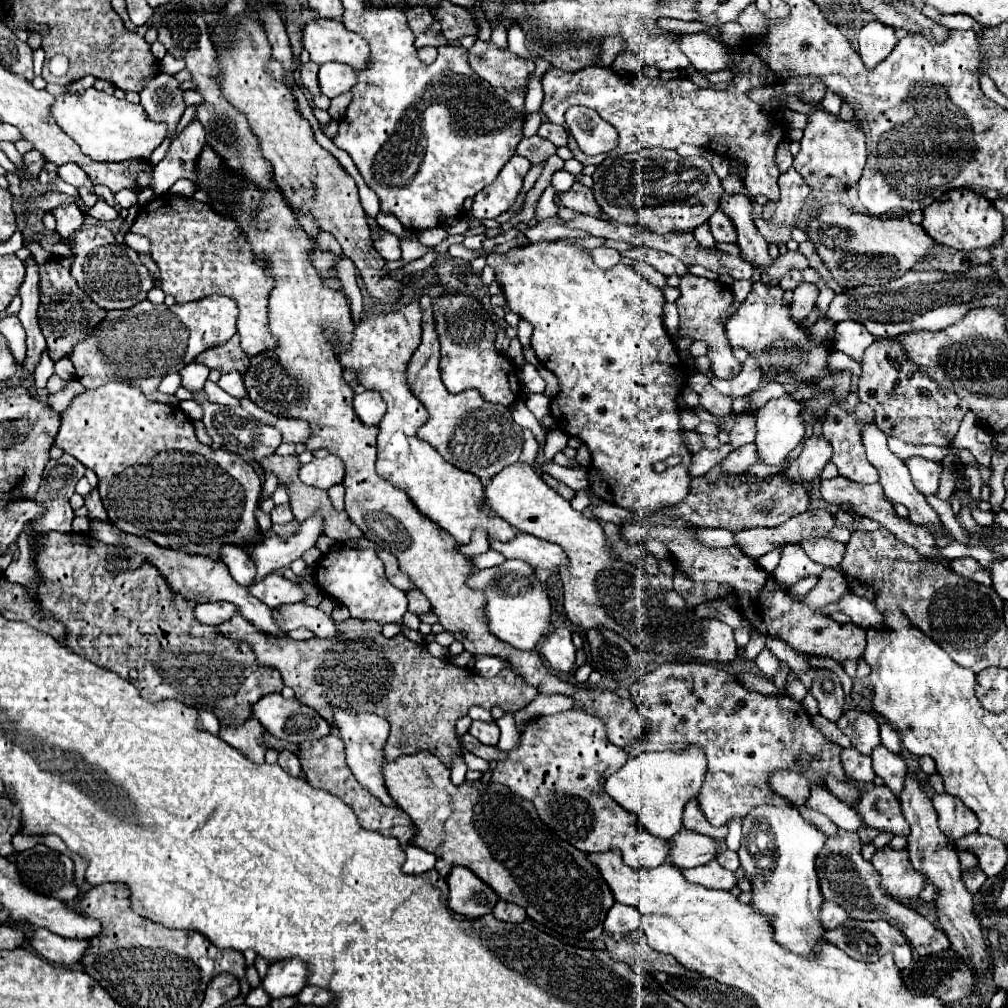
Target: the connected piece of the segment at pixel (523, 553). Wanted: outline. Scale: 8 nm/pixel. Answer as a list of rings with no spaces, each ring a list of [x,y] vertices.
[[[517,533],[515,539],[507,543],[489,539],[489,549],[501,553],[507,559],[523,559],[533,565],[533,569],[551,569],[557,573],[565,563],[565,553],[555,543],[533,537],[529,533]]]

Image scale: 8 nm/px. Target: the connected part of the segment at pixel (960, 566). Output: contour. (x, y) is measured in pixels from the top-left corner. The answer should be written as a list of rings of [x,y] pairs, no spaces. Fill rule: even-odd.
[[[963,557],[963,559],[951,559],[947,561],[947,565],[961,577],[967,577],[975,583],[981,583],[981,585],[991,585],[989,581],[989,573],[985,573],[985,569],[971,557]]]

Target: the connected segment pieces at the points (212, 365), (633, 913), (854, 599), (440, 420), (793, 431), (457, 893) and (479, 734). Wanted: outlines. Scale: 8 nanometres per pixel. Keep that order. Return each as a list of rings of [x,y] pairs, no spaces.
[[[233,335],[225,345],[201,353],[201,357],[195,357],[195,363],[203,363],[209,369],[217,369],[221,373],[239,371],[243,375],[249,369],[249,357],[241,349],[237,335]]]
[[[615,903],[605,919],[605,931],[609,933],[629,933],[639,929],[639,913],[629,905]]]
[[[849,593],[845,597],[841,597],[841,603],[839,603],[841,611],[847,613],[853,623],[857,623],[859,627],[863,629],[883,629],[885,623],[883,623],[883,617],[877,609],[873,609],[873,605],[869,605],[869,601],[865,601],[863,597],[857,597],[855,593]]]
[[[419,297],[419,309],[423,313],[423,343],[413,355],[407,373],[409,387],[429,411],[429,421],[419,429],[419,437],[431,443],[441,453],[441,457],[455,467],[469,471],[479,479],[491,479],[503,467],[509,467],[519,459],[523,449],[523,429],[513,421],[509,407],[485,401],[477,389],[469,389],[457,395],[445,389],[439,369],[441,353],[435,333],[431,297]]]
[[[791,395],[771,399],[757,411],[755,443],[757,443],[759,459],[765,465],[781,465],[781,461],[803,441],[803,437],[805,437],[805,425],[801,421],[803,411],[805,411],[805,405],[797,399],[791,399]]]
[[[455,867],[447,877],[449,907],[465,917],[483,917],[493,911],[499,897],[475,873],[465,867]]]
[[[473,721],[469,733],[479,739],[485,745],[497,745],[499,743],[499,727],[497,723],[485,723],[485,721]]]

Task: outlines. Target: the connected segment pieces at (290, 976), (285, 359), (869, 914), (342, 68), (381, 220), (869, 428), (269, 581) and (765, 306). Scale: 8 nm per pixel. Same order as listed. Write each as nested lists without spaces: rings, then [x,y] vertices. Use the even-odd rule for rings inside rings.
[[[287,959],[287,961],[275,961],[269,965],[269,971],[263,979],[263,987],[271,999],[277,997],[289,997],[297,995],[307,985],[305,973],[307,965],[301,959]]]
[[[209,147],[203,149],[197,161],[197,187],[203,189],[211,201],[209,205],[221,215],[233,215],[249,235],[249,243],[253,245],[253,253],[267,261],[269,273],[275,277],[275,289],[269,299],[269,329],[279,339],[279,347],[269,353],[261,353],[251,357],[251,369],[243,375],[245,387],[249,391],[249,399],[275,415],[297,417],[311,423],[311,437],[305,443],[309,451],[327,449],[331,455],[337,455],[345,463],[345,511],[349,519],[361,527],[365,537],[385,551],[393,553],[399,559],[401,571],[413,577],[413,583],[427,595],[431,601],[433,613],[439,617],[439,623],[447,633],[455,637],[455,641],[463,643],[465,651],[475,657],[491,655],[501,657],[509,663],[509,669],[523,677],[527,685],[537,687],[539,693],[545,695],[567,695],[575,701],[575,709],[587,711],[599,717],[605,723],[607,737],[613,745],[625,747],[645,731],[645,721],[637,713],[637,707],[631,699],[621,699],[613,691],[575,687],[557,675],[551,677],[551,671],[545,667],[541,655],[537,651],[521,651],[505,645],[495,635],[491,635],[485,619],[485,593],[479,589],[471,589],[467,585],[467,577],[475,571],[471,567],[471,559],[459,553],[459,543],[445,533],[437,523],[423,517],[409,495],[397,489],[389,481],[377,475],[377,433],[379,427],[371,427],[361,423],[353,409],[353,387],[343,379],[343,367],[339,363],[339,353],[335,343],[331,343],[323,331],[331,329],[337,333],[337,341],[341,347],[347,347],[353,337],[353,321],[349,315],[349,303],[341,291],[327,289],[321,283],[317,269],[311,265],[309,237],[301,229],[297,229],[297,221],[293,211],[283,201],[281,193],[271,187],[267,191],[257,189],[255,185],[247,185],[247,181],[221,165],[217,153]],[[249,223],[269,223],[267,231],[253,231]]]
[[[845,831],[845,837],[835,835],[825,843],[825,849],[817,857],[817,877],[821,881],[821,893],[825,899],[835,901],[853,919],[861,919],[861,921],[885,919],[891,925],[897,925],[897,929],[905,933],[907,941],[913,945],[913,949],[919,955],[931,955],[931,953],[939,953],[951,947],[943,929],[935,927],[923,915],[905,907],[903,903],[895,901],[889,893],[885,893],[885,889],[879,885],[881,881],[879,873],[861,855],[861,843],[859,843],[857,833]]]
[[[325,63],[319,69],[319,85],[321,85],[321,91],[329,99],[335,99],[335,97],[351,91],[357,85],[357,75],[347,65]]]
[[[379,211],[379,215],[377,215],[377,223],[381,225],[381,227],[385,227],[385,229],[389,229],[391,233],[395,233],[399,239],[403,239],[403,233],[405,233],[405,229],[403,229],[403,225],[401,225],[401,221],[395,217],[395,215],[391,215],[391,213],[383,213],[383,211]]]
[[[865,423],[861,427],[861,439],[863,439],[863,445],[867,449],[867,459],[879,471],[879,477],[881,477],[879,483],[883,485],[883,491],[885,491],[887,499],[891,499],[893,503],[903,503],[909,509],[909,513],[911,513],[911,521],[927,525],[931,529],[931,533],[939,533],[943,523],[941,523],[937,511],[925,501],[925,495],[921,495],[921,493],[917,493],[917,489],[913,489],[913,481],[909,477],[909,469],[905,469],[905,463],[897,455],[893,455],[889,451],[889,447],[887,447],[887,435],[875,423]]]
[[[271,573],[269,577],[265,577],[265,581],[259,581],[257,585],[249,585],[249,591],[253,591],[253,595],[271,609],[285,603],[305,601],[307,597],[305,589],[299,583],[289,581],[279,573]]]
[[[761,281],[753,283],[751,293],[739,305],[739,309],[729,317],[725,325],[727,339],[731,347],[743,347],[749,355],[755,355],[765,377],[777,383],[791,381],[815,381],[827,373],[827,357],[831,355],[827,341],[815,341],[805,329],[791,321],[789,307],[781,303],[783,293],[777,285],[765,285]]]

